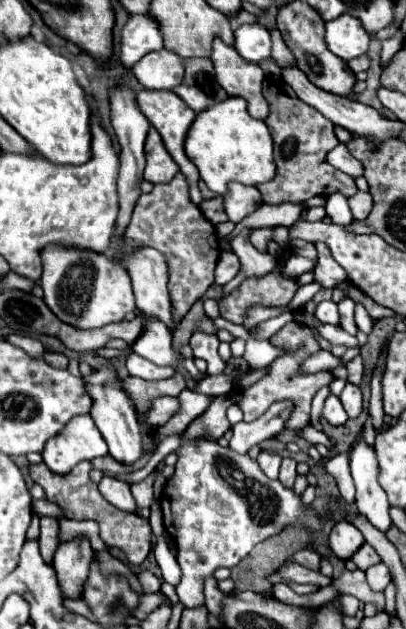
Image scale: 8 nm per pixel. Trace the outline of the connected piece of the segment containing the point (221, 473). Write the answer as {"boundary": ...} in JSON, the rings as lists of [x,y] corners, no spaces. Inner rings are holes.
{"boundary":[[[183,440],[175,474],[167,480],[161,496],[161,512],[167,534],[179,550],[183,578],[177,586],[179,600],[185,608],[205,604],[203,578],[217,568],[239,564],[255,544],[279,534],[283,528],[301,522],[309,530],[319,530],[321,518],[301,504],[293,490],[283,488],[279,480],[269,480],[249,454],[235,454],[229,448],[209,440]]]}

